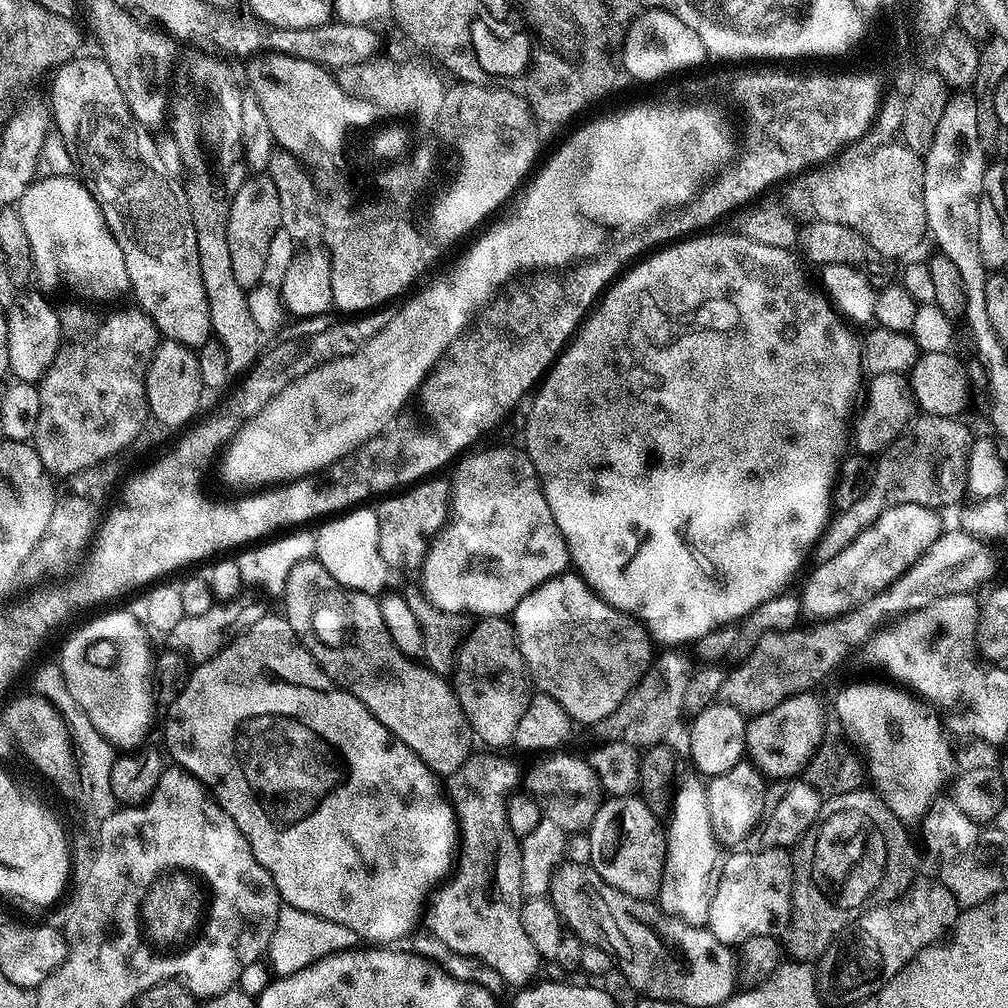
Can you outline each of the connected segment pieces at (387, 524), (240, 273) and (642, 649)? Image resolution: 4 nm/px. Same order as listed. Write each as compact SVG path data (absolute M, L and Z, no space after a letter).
M425 478L409 487L407 490L397 491L387 498L381 499L375 505L378 518L378 550L382 550L382 562L386 562L389 569L400 572L412 572L423 569L424 556L428 552L428 545L444 527L450 515L450 484L447 479Z
M266 174L249 175L238 194L234 194L228 219L230 258L234 262L234 278L238 281L238 286L246 290L259 286L266 254L274 234L281 228L281 218L282 202L278 202L278 186L274 186L274 182Z
M565 570L542 582L542 586L530 590L530 594L518 602L510 620L516 629L516 645L528 667L531 683L539 691L554 698L554 702L559 702L562 710L566 710L566 714L570 714L577 725L594 726L599 720L614 714L634 685L652 667L654 641L648 629L639 620L608 604L572 570Z

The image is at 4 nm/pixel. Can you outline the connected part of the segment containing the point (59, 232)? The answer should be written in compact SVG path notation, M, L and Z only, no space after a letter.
M72 174L41 175L22 194L18 211L30 238L32 263L46 283L65 284L88 302L112 300L129 291L122 246L118 246L106 226L100 203L92 197L92 189L83 179Z

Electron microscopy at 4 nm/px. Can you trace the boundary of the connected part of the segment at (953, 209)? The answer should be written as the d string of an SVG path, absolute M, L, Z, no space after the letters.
M956 90L942 110L934 142L923 153L924 205L926 206L927 235L936 239L937 249L975 249L976 223L980 213L980 191L986 167L986 149L980 144L977 126L977 107L973 93Z

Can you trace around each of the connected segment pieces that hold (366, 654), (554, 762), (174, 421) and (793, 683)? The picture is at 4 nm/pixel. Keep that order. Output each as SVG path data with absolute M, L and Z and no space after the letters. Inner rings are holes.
M310 558L298 562L298 564L290 570L290 575L284 583L282 603L284 603L285 608L285 610L283 609L285 619L290 622L291 629L294 630L296 637L298 637L300 643L307 651L311 653L322 671L328 675L339 688L344 688L350 694L354 694L354 698L361 700L370 710L370 714L374 714L378 718L378 722L382 722L382 726L386 726L386 730L390 730L399 740L406 742L406 746L410 746L410 748L430 766L432 772L437 774L451 774L457 772L459 768L467 762L469 756L473 755L474 747L472 748L472 744L474 745L474 737L472 735L472 727L466 718L466 714L462 710L462 706L458 702L455 687L453 687L445 677L439 676L436 672L433 672L427 664L421 662L419 659L407 656L394 644L394 639L390 636L390 632L386 628L385 622L383 622L382 612L379 609L379 599L377 599L376 596L368 596L365 592L343 588L337 580L330 578L330 570L326 570L319 560ZM343 596L344 612L336 605Z
M552 754L549 756L552 756L549 758L549 760L544 760L541 762L541 764L536 765L532 773L527 773L526 776L526 784L528 780L528 785L526 785L527 791L531 793L531 795L535 796L537 800L540 802L540 807L542 809L542 816L543 819L549 820L550 822L554 822L554 826L558 826L561 828L566 834L572 834L572 832L581 832L581 834L587 833L589 828L591 827L592 823L594 822L595 815L598 814L598 810L600 809L601 803L602 803L602 787L600 784L600 778L598 774L595 772L595 770L592 769L591 763L587 759L584 760L580 756L554 756L558 754Z
M161 339L146 374L146 398L151 419L168 428L183 429L197 419L200 395L205 395L205 392L196 352L184 344Z
M945 530L936 539L934 546L930 550L926 550L926 554L922 558L918 558L918 562L914 566L910 566L910 570L906 570L906 574L902 574L902 578L895 580L889 588L882 590L882 594L870 598L870 602L866 602L853 612L848 612L845 616L836 616L833 620L813 623L811 625L813 628L797 626L789 632L768 632L756 644L756 647L751 649L748 655L745 655L748 657L736 669L731 669L727 673L725 681L722 682L719 699L723 703L737 708L739 712L744 713L745 717L751 718L766 710L774 710L774 706L778 706L778 702L791 696L797 696L799 692L812 692L815 689L815 684L822 683L851 652L852 648L859 649L868 637L881 627L884 621L905 610L924 608L925 605L943 596L953 596L959 592L971 593L976 590L972 588L986 583L996 572L996 556L983 543L987 544L979 535L971 532Z

